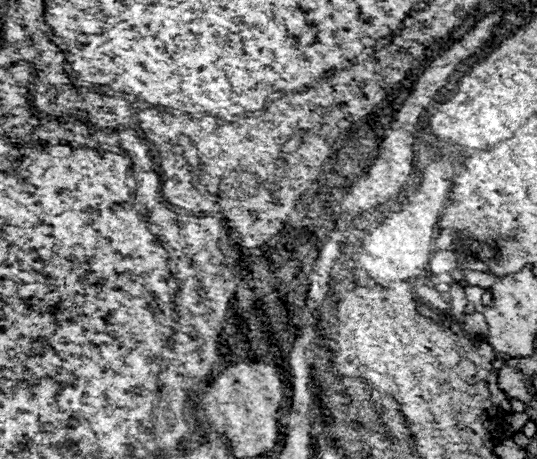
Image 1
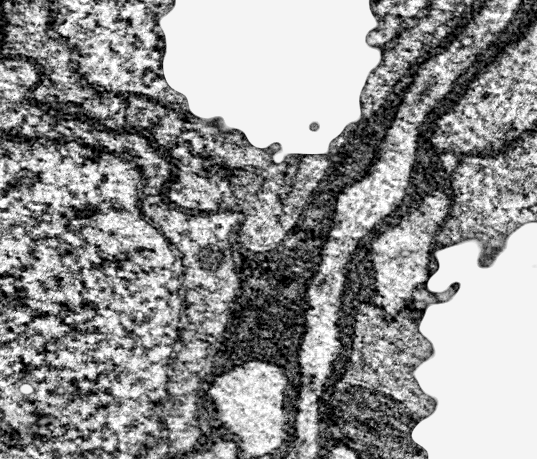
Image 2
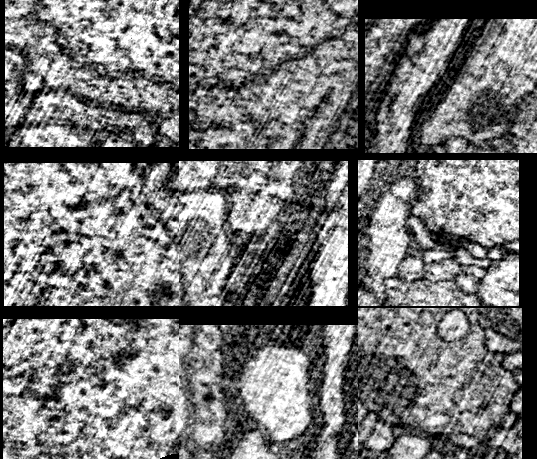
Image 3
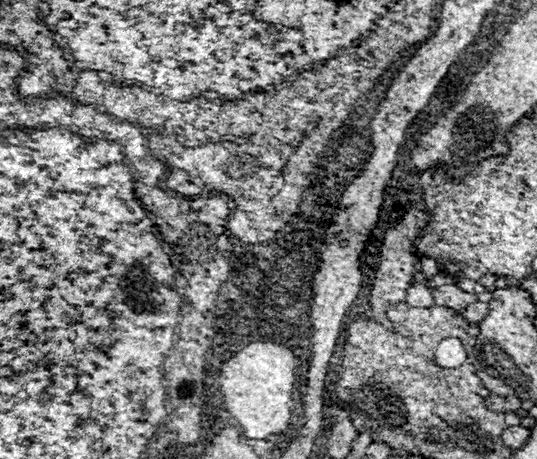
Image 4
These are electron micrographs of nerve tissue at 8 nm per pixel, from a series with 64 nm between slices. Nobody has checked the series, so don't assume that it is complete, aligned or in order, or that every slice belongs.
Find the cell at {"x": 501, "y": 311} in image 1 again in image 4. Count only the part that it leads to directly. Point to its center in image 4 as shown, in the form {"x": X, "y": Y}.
{"x": 514, "y": 364}

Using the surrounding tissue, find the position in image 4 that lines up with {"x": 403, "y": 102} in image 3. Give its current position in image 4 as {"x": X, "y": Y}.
{"x": 395, "y": 112}

